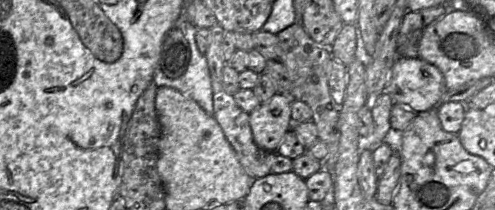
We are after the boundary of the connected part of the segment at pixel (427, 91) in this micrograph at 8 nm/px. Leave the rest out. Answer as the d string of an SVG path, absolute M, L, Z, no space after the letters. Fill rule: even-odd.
M399 56L392 66L386 87L386 92L390 95L394 104L405 106L415 113L436 107L446 91L442 72L435 65L420 57Z

